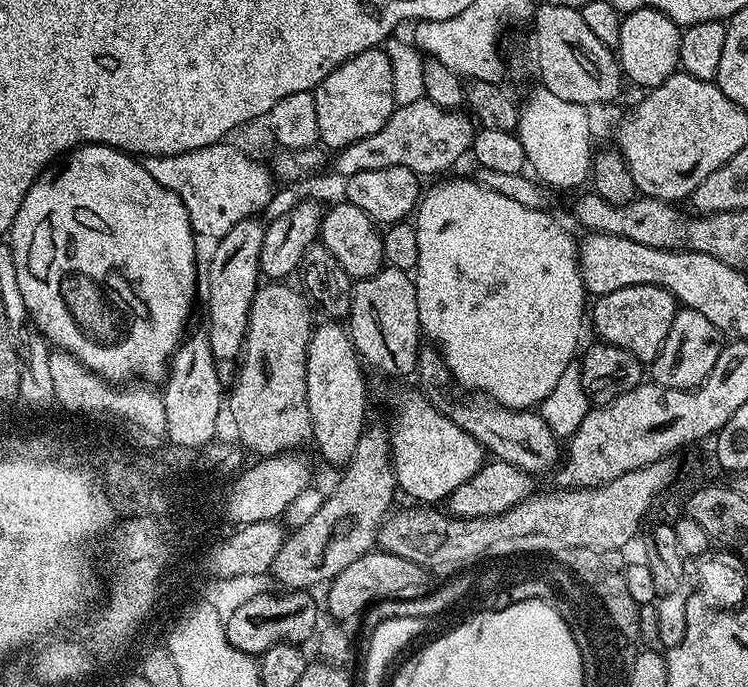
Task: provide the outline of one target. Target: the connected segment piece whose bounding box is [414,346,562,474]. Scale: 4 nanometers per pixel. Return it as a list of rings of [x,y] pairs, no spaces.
[[[421,347],[414,376],[415,379],[420,379],[419,391],[427,396],[428,401],[442,415],[450,417],[458,426],[462,426],[462,430],[473,436],[484,448],[485,453],[491,454],[495,459],[533,474],[548,471],[551,473],[561,463],[561,441],[552,433],[539,411],[503,408],[501,404],[489,400],[483,394],[464,394],[461,400],[456,400],[452,404],[452,388],[454,389],[452,374],[435,347]]]

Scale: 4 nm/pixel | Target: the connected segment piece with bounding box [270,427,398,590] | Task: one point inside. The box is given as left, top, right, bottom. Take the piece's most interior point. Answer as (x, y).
(346, 527)

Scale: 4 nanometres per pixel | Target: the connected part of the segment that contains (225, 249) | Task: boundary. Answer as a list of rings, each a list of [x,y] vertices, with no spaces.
[[[254,216],[246,218],[217,239],[206,272],[206,335],[215,360],[216,373],[222,382],[231,381],[235,377],[244,349],[245,334],[248,332],[250,306],[256,297],[256,289],[260,286],[259,262],[266,226],[258,220],[260,219]]]

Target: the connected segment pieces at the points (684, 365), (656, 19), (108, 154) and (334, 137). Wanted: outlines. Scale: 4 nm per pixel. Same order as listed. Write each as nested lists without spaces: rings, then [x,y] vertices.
[[[681,307],[670,326],[670,334],[666,334],[662,350],[651,361],[651,379],[663,388],[697,388],[706,374],[714,370],[714,362],[718,362],[718,354],[724,349],[725,343],[725,337],[721,336],[714,322],[698,314],[698,310]]]
[[[639,8],[627,13],[620,22],[618,63],[623,75],[628,76],[644,90],[657,88],[666,78],[677,71],[680,62],[681,25],[674,23],[666,14],[653,8]]]
[[[82,144],[78,148],[73,148],[71,152],[59,157],[51,166],[45,168],[43,174],[32,183],[30,190],[26,194],[26,198],[22,198],[22,206],[18,210],[18,214],[12,223],[12,231],[10,233],[10,247],[14,254],[14,270],[18,274],[18,290],[22,290],[22,302],[26,302],[26,310],[28,311],[28,319],[33,328],[37,332],[41,332],[44,339],[49,345],[55,346],[61,352],[69,352],[73,358],[83,364],[85,368],[96,373],[97,376],[109,382],[132,382],[135,376],[145,376],[145,381],[157,382],[165,379],[168,371],[168,365],[172,359],[172,355],[176,353],[176,349],[180,347],[180,341],[186,335],[184,327],[188,324],[188,315],[192,312],[192,299],[196,296],[196,242],[198,236],[192,231],[191,220],[188,217],[186,206],[175,193],[160,186],[144,169],[143,163],[137,157],[130,156],[126,152],[120,152],[117,148],[111,148],[105,144]]]
[[[383,47],[371,48],[338,66],[314,90],[318,116],[319,143],[328,150],[339,150],[378,134],[397,108],[393,70]]]

